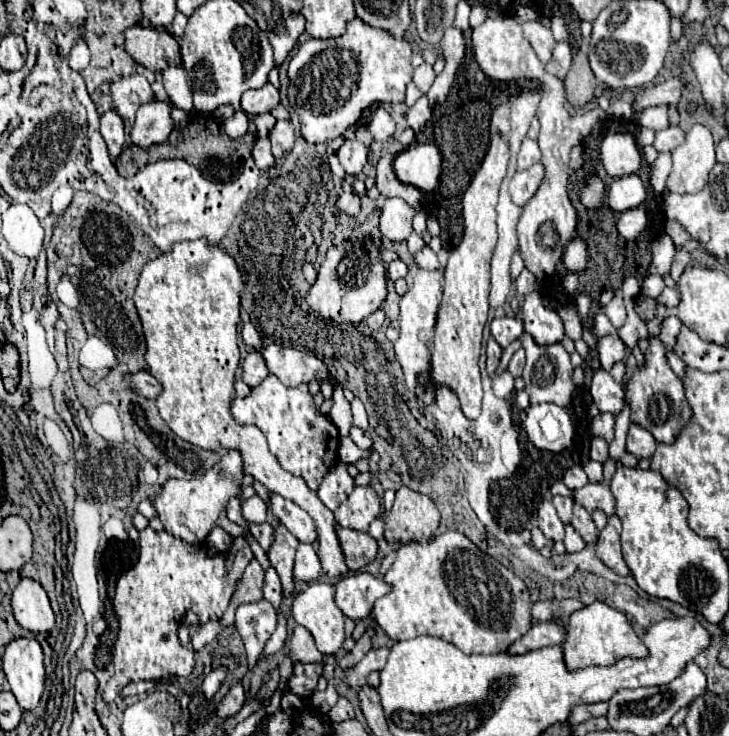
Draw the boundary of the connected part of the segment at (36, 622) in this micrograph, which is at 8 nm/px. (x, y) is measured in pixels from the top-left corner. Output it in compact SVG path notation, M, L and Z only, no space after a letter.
M23 578L13 590L11 608L17 624L33 634L49 632L55 626L55 614L51 610L47 592L31 578Z

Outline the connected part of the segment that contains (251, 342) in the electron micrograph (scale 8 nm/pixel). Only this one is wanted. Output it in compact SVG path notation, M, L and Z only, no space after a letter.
M251 322L243 324L241 338L243 338L243 342L245 342L247 346L251 346L251 348L257 348L257 346L261 346L261 338L259 338L259 334L257 334L257 330L255 330L255 326L253 326Z

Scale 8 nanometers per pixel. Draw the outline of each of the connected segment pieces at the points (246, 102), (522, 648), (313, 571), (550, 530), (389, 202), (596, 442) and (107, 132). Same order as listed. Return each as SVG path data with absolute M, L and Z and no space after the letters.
M267 82L263 88L257 90L247 90L241 96L241 110L247 114L265 114L273 110L279 104L279 90Z
M539 622L535 626L531 626L531 630L523 638L513 642L509 646L507 654L527 654L531 650L561 644L563 640L565 640L565 634L555 622Z
M299 544L293 576L295 580L301 580L301 582L311 582L321 576L321 562L311 544Z
M545 500L545 502L541 504L541 508L539 508L539 512L537 512L537 524L539 524L539 528L543 530L543 534L545 534L549 540L553 540L553 542L563 540L563 536L565 536L565 526L563 526L563 522L559 520L559 516L557 516L557 512L555 512L555 506L553 506L549 500Z
M387 198L381 206L381 234L391 242L403 242L411 232L411 220L415 216L415 208L411 208L401 198Z
M593 438L591 440L591 460L597 460L597 462L605 462L609 458L607 454L607 442L603 438Z
M107 110L101 116L101 134L103 134L105 142L107 142L107 148L109 148L111 158L115 160L121 154L121 150L125 148L123 122L121 122L121 116L115 110Z

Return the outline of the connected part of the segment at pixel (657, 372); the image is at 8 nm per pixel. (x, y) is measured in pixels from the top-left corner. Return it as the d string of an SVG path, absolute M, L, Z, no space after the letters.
M649 336L649 348L645 352L645 366L635 370L633 378L629 380L629 388L625 398L631 404L631 420L649 430L657 442L673 444L677 434L683 430L683 426L693 416L691 406L685 398L685 386L683 382L673 374L671 366L665 358L665 348L659 336Z

